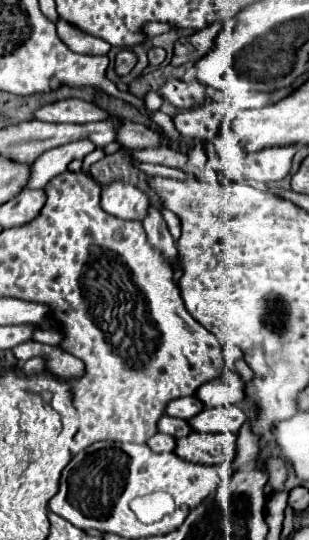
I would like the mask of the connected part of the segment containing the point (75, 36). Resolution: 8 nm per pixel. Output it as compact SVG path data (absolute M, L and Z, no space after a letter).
M60 19L56 23L56 31L58 37L62 39L62 43L68 45L68 49L72 49L74 53L82 53L82 55L106 55L110 51L110 45L102 39L96 39L84 31L80 31L78 27L66 23L64 19Z

